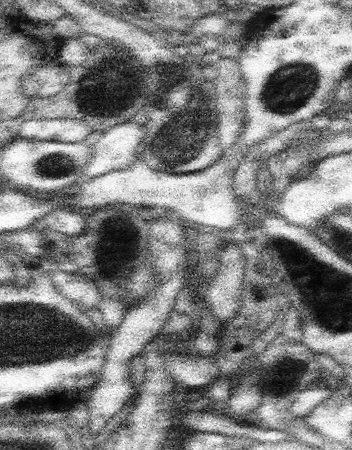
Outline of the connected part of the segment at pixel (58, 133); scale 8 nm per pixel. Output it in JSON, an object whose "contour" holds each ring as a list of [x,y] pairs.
{"contour":[[[53,119],[53,121],[25,121],[20,127],[20,137],[37,141],[59,141],[61,143],[79,143],[85,141],[93,131],[87,123],[77,119]]]}

